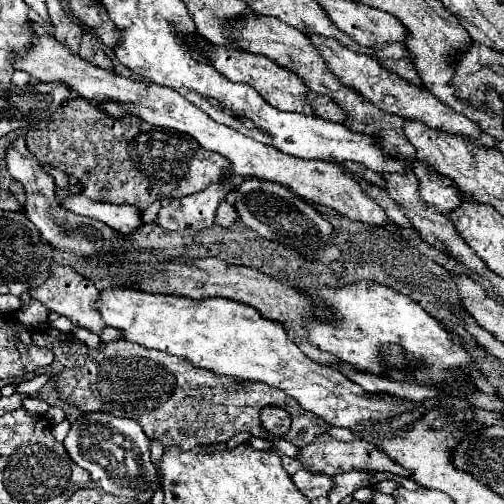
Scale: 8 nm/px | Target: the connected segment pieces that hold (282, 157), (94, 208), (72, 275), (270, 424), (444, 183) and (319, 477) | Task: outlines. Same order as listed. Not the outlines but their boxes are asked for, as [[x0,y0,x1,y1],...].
[[14,34,386,226],[60,194,140,234],[30,264,104,334],[260,406,288,436],[414,162,462,216],[292,472,332,500]]

